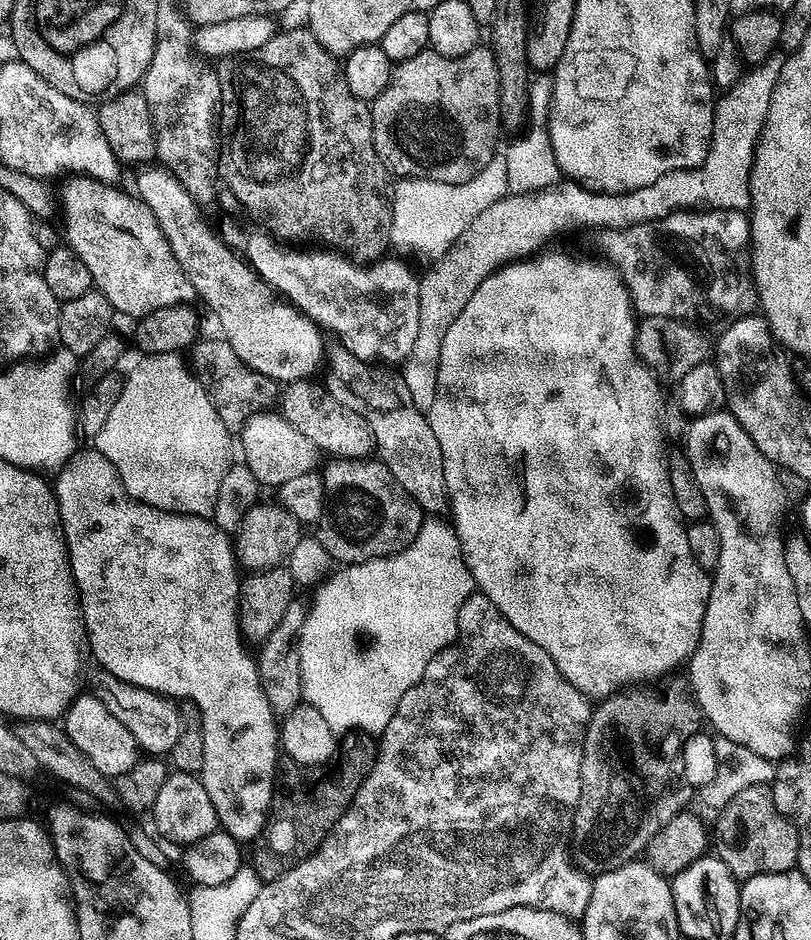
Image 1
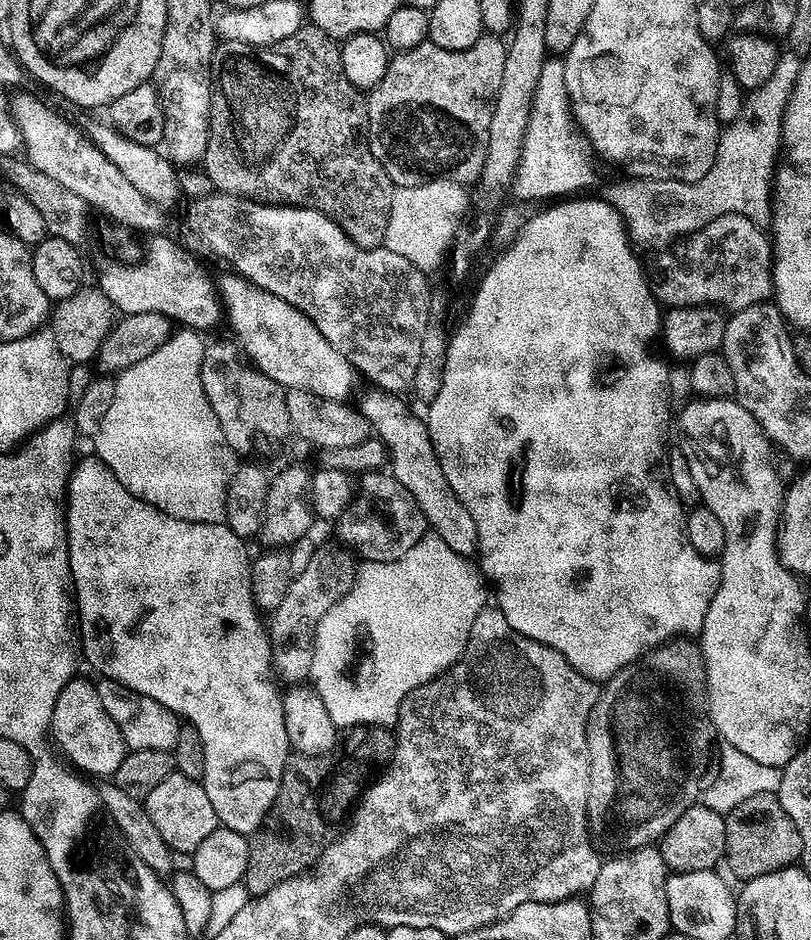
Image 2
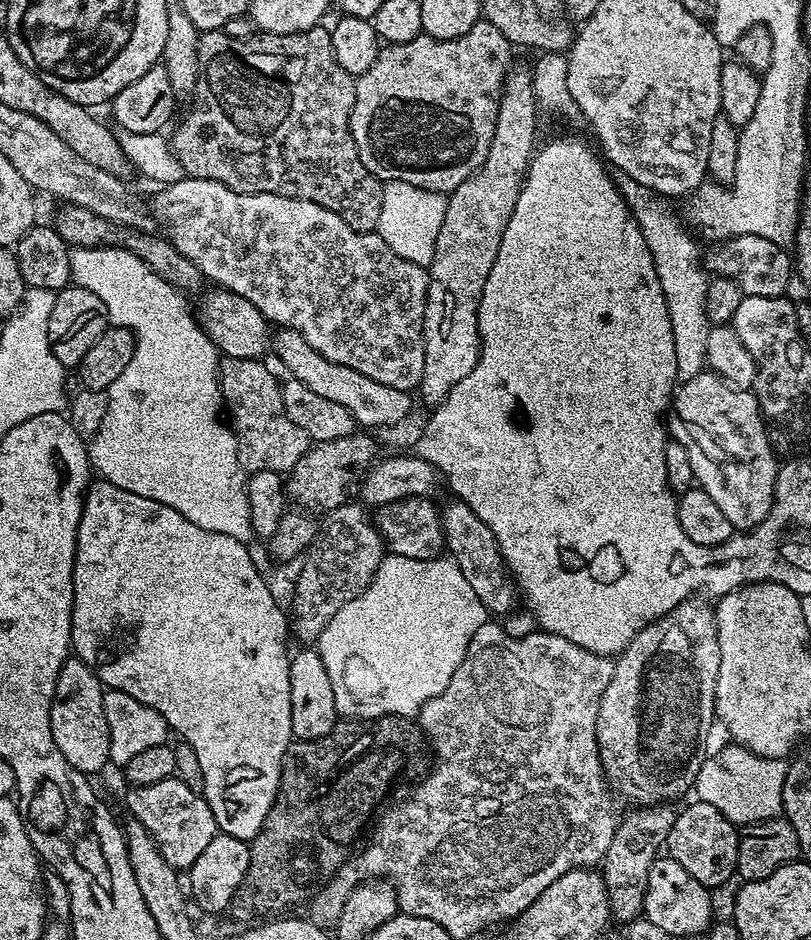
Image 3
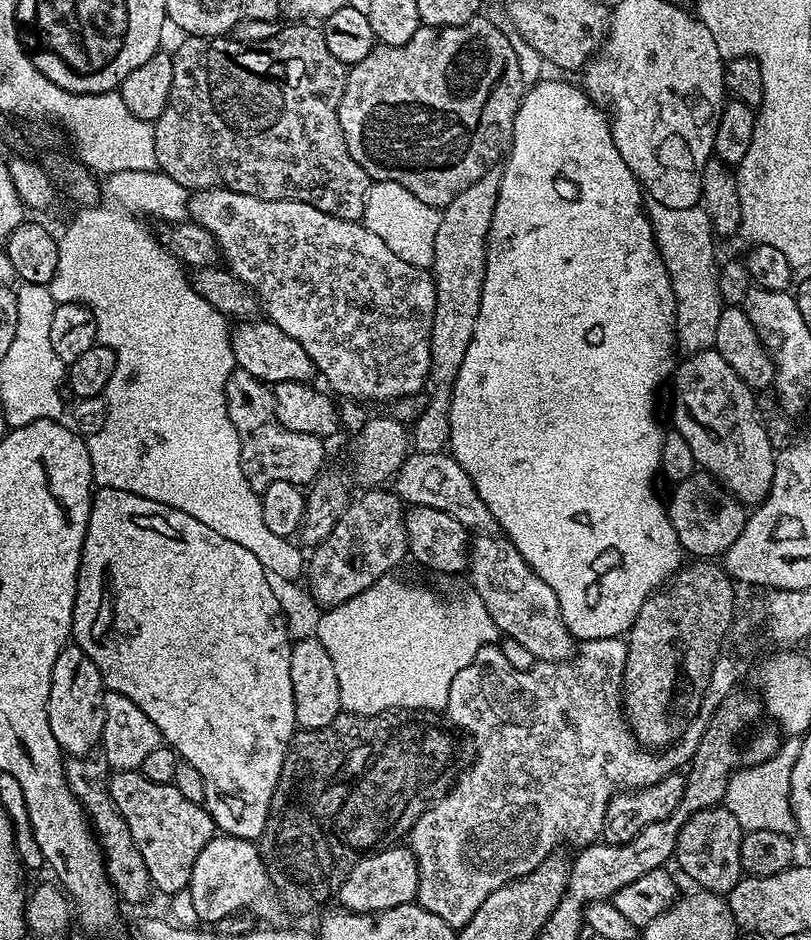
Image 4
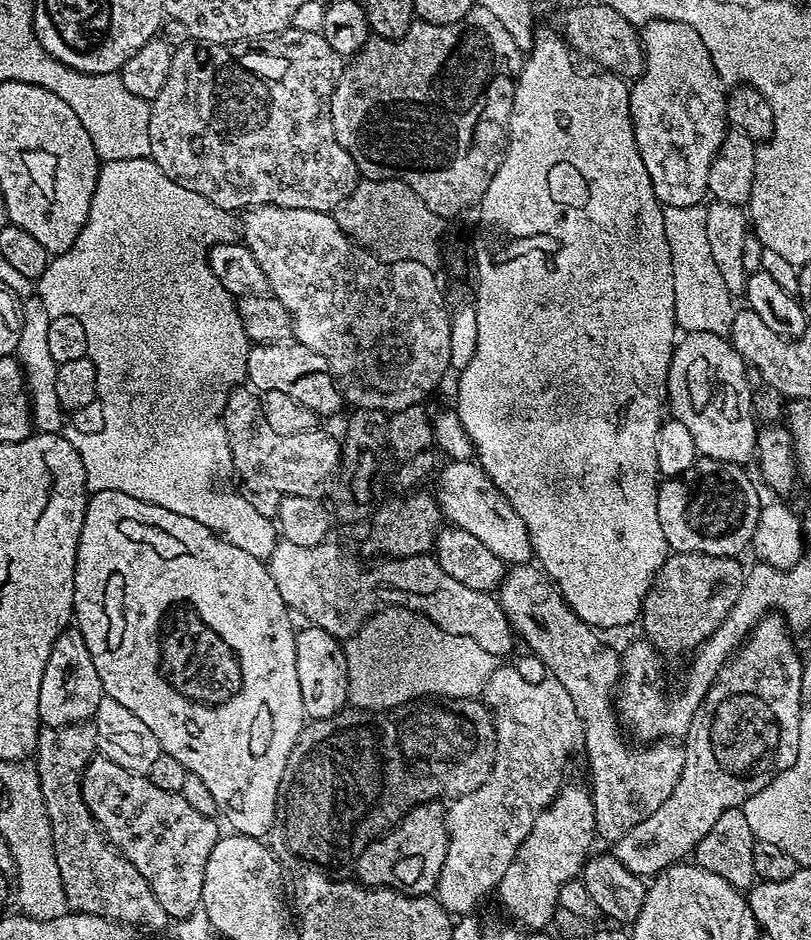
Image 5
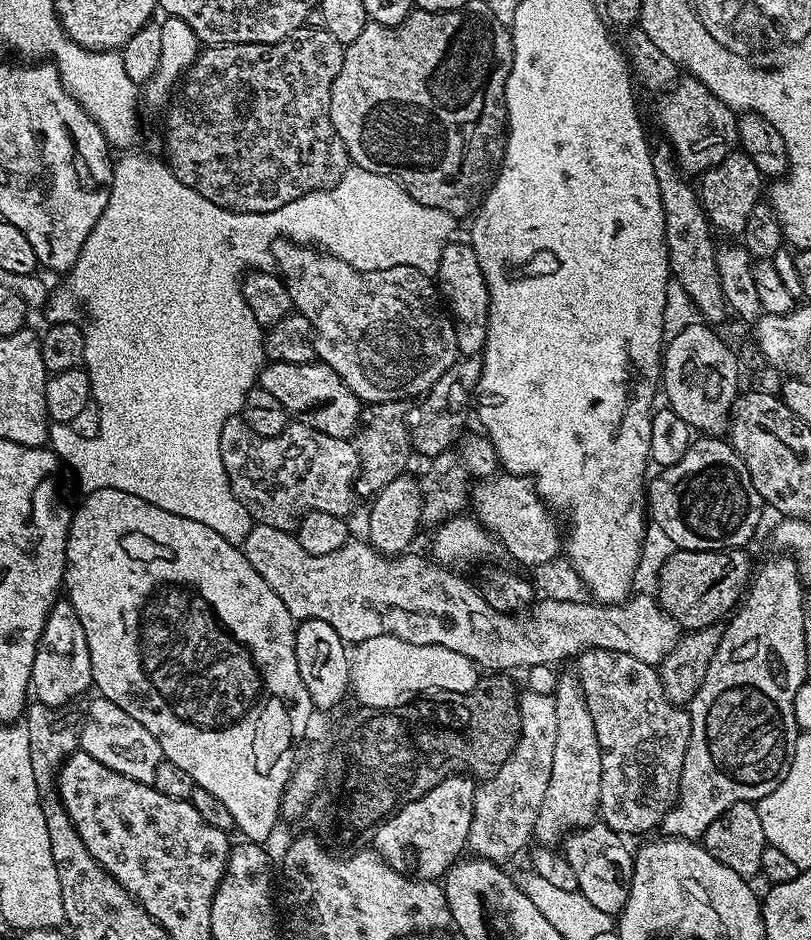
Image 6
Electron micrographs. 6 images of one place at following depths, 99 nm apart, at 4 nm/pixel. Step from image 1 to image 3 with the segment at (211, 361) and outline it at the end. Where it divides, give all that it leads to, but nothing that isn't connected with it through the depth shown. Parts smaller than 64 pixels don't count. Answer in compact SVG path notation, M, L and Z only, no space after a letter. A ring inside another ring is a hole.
M224 358L220 362L220 398L227 419L236 435L240 466L248 474L270 470L287 474L305 456L310 447L306 430L294 426L282 406L282 384L260 360Z

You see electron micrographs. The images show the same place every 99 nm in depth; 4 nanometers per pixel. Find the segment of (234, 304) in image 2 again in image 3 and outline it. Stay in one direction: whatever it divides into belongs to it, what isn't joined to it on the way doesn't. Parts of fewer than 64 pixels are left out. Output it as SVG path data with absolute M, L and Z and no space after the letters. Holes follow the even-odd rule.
M280 328L277 333L277 336L275 333L271 337L270 348L273 353L276 351L277 358L284 363L287 375L308 386L314 394L345 406L359 427L388 428L398 425L407 418L412 408L411 393L385 386L364 374L359 374L356 370L322 358L293 328Z

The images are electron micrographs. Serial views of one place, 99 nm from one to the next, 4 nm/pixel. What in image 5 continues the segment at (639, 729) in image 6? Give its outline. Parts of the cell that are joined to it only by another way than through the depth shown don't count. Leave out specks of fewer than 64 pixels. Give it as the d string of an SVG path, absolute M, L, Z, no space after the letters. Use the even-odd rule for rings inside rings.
M535 563L513 564L504 573L504 580L498 589L498 599L506 618L512 624L513 633L520 636L528 643L528 648L549 668L551 675L570 694L570 698L576 703L576 712L580 716L580 723L584 726L584 744L588 748L588 756L592 762L592 784L590 791L596 810L596 831L601 841L614 842L642 818L650 818L666 798L678 786L678 778L682 778L682 766L684 765L684 748L676 745L676 742L660 742L655 746L636 746L631 748L624 741L625 733L618 719L617 709L614 707L614 697L618 692L618 685L622 680L620 671L621 653L616 652L603 640L601 633L591 628L586 622L582 622L572 612L570 605L564 601L564 595L556 587L553 581Z

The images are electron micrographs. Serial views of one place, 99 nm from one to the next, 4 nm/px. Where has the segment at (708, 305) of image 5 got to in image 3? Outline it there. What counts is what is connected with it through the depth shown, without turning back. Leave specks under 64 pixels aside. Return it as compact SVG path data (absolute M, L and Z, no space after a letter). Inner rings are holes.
M616 172L613 180L642 230L642 236L646 239L650 256L654 261L659 285L662 286L663 297L666 298L670 326L674 335L677 381L679 383L690 381L705 369L706 339L710 330L710 321L705 310L710 280L702 265L702 248L699 248L694 240L695 235L682 220L680 222L673 210L668 208L669 203L663 197L640 182L634 181L634 178L625 172Z

